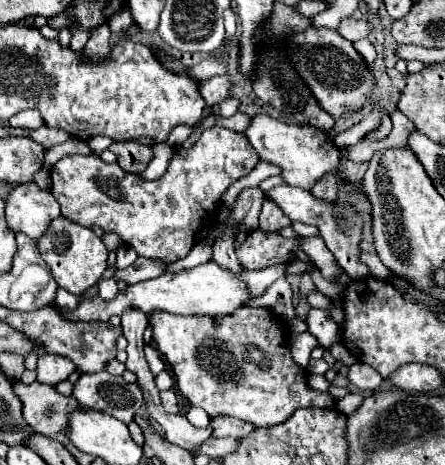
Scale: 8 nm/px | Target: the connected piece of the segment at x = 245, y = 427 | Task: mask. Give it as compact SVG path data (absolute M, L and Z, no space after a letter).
M216 417L210 421L210 425L214 429L212 433L214 437L234 437L234 439L244 439L256 429L252 423L246 423L236 417Z

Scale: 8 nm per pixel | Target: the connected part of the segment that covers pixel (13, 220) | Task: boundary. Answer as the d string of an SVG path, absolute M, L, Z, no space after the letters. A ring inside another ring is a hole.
M34 183L16 185L6 199L6 221L12 231L22 231L38 241L50 221L60 215L58 201L52 193L42 191Z

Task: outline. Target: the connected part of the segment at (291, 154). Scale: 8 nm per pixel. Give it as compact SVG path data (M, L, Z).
M256 115L252 117L252 123L246 131L246 137L250 139L252 147L258 151L260 159L266 159L282 169L284 183L292 187L302 187L310 191L318 181L322 181L326 175L338 175L340 189L350 189L354 183L346 179L342 167L340 167L340 149L332 145L328 135L316 127L310 125L296 125L296 123L284 123L280 119L268 117L268 115Z

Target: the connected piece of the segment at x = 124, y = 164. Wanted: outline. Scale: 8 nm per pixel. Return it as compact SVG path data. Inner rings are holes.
M114 141L110 147L108 147L114 155L116 155L116 163L124 169L124 171L130 171L130 173L140 173L142 169L148 167L148 163L152 161L154 153L152 153L152 147L150 145L142 145L138 141Z

